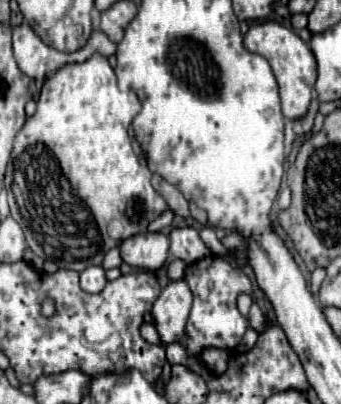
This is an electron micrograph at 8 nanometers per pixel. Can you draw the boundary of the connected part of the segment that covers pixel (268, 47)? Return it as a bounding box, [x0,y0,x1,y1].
[243,22,317,120]

